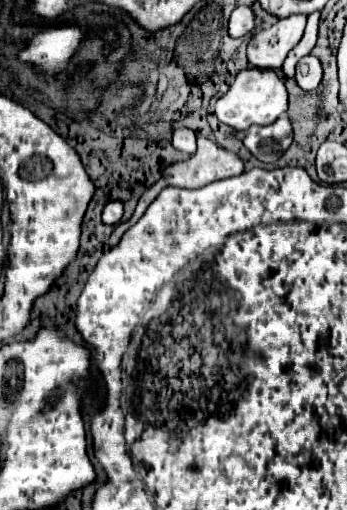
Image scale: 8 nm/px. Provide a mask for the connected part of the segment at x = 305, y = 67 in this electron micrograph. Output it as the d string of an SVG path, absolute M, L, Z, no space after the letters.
M306 55L298 61L296 67L296 81L304 91L312 91L322 81L322 65L314 55Z

